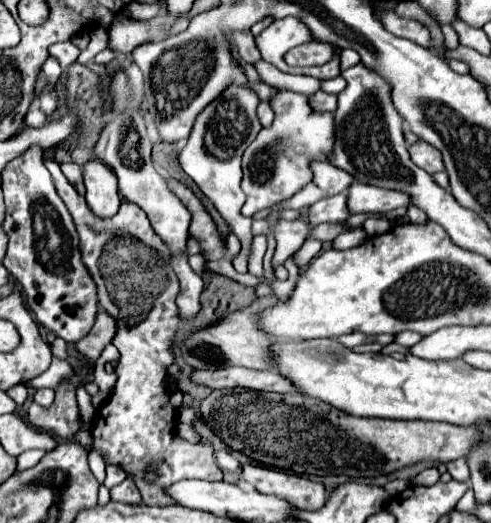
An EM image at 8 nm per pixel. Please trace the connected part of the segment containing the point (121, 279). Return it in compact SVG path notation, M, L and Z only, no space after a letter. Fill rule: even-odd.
M45 158L45 166L53 176L55 188L59 196L63 198L67 210L73 216L73 222L77 226L79 238L81 238L81 252L83 252L83 264L87 266L91 278L95 280L99 288L99 304L101 308L117 322L117 334L113 338L113 344L119 348L121 358L115 366L117 372L117 384L107 398L109 404L103 404L97 410L95 424L93 424L93 448L97 448L107 464L121 466L125 472L133 474L133 480L143 496L143 502L149 506L169 506L173 504L169 496L163 492L173 482L179 482L183 478L197 478L197 480L223 480L223 472L215 462L213 450L205 450L203 446L191 446L185 440L177 440L175 436L175 408L169 404L169 394L163 384L165 368L171 366L173 354L171 354L171 342L177 330L177 324L181 322L175 298L179 294L179 278L171 266L171 250L169 246L153 232L151 222L147 214L133 206L133 202L121 202L119 212L113 218L95 218L95 214L89 210L83 196L77 194L77 190L69 184L69 180L59 170L59 164L51 158ZM147 470L155 470L157 478L153 482L145 480Z

